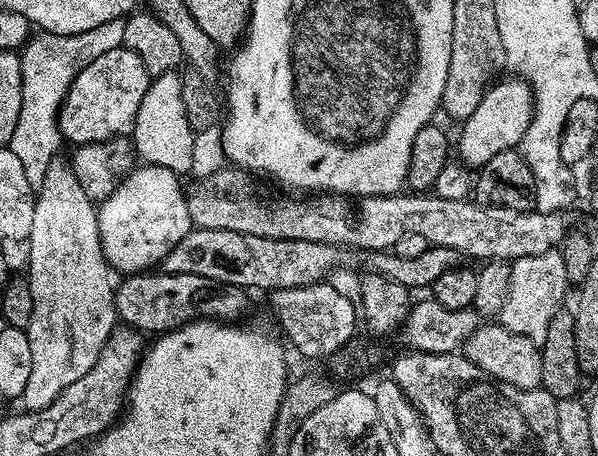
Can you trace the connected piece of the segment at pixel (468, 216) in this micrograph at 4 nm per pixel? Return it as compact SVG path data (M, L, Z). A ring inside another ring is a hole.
M221 166L214 174L193 179L187 185L184 197L186 210L190 210L193 225L206 230L234 230L247 236L274 236L277 240L305 240L315 244L339 244L345 249L360 248L361 253L382 252L395 249L398 238L406 234L418 234L434 248L458 250L463 257L473 256L476 262L526 258L530 254L542 254L553 251L563 245L564 237L570 231L570 225L564 221L564 212L515 213L504 208L487 208L475 203L472 198L455 200L438 198L435 194L393 194L391 196L361 196L353 216L348 216L348 208L343 199L332 194L314 194L310 200L284 200L271 208L263 204L258 197L252 196L253 177L243 168Z

